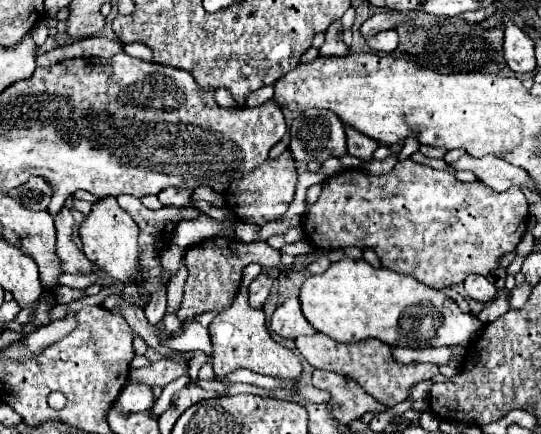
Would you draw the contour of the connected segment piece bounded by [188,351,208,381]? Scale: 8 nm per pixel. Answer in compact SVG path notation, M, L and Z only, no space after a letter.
M195 351L190 361L189 376L192 381L198 380L198 373L201 367L208 361L208 356L202 351Z

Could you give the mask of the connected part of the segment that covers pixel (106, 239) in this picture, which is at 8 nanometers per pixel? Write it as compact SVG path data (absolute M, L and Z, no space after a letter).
M114 197L98 199L92 205L92 211L84 217L80 225L82 251L86 257L96 263L100 269L110 273L118 281L130 281L140 275L140 251L138 251L138 227L132 217L118 207Z

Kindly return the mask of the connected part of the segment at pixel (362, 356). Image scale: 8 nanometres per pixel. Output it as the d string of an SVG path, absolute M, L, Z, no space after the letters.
M316 333L312 337L296 339L296 349L306 357L306 361L312 367L336 371L340 375L348 375L348 377L356 379L358 383L362 383L364 391L368 391L374 399L388 403L388 407L402 403L410 395L410 391L416 383L438 375L438 367L432 363L418 363L418 365L398 363L392 357L392 347L386 343L380 343L376 339L364 339L364 341L352 343L352 345L346 345L346 343L338 343L330 337L326 337L324 333Z

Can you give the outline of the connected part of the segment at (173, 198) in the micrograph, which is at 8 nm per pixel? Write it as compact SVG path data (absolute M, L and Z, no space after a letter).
M164 189L158 193L158 199L162 205L178 205L182 207L184 203L188 203L192 197L192 189Z

